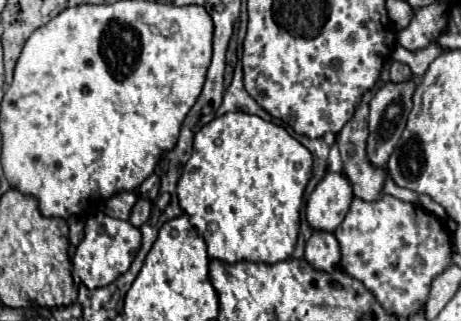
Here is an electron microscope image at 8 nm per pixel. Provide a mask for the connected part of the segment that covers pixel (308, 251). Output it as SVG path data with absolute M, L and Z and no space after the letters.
M313 231L311 239L305 247L305 259L315 265L315 269L323 269L325 273L333 273L339 267L339 243L333 233Z

